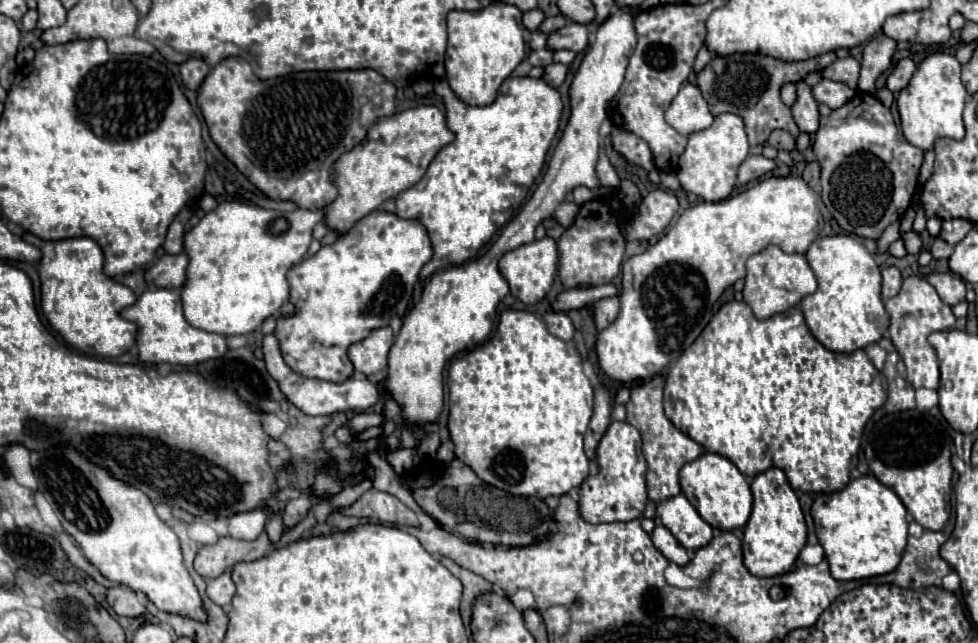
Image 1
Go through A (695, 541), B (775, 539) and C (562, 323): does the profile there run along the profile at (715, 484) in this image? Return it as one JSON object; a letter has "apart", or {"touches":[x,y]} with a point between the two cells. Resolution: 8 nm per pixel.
{"A":{"touches":[697,510]},"B":{"touches":[751,504]},"C":"apart"}

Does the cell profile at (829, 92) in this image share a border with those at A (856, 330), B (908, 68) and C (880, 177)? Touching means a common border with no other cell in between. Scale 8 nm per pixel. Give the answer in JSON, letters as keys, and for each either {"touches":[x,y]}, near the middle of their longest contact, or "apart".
{"A":"apart","B":"apart","C":{"touches":[846,102]}}

